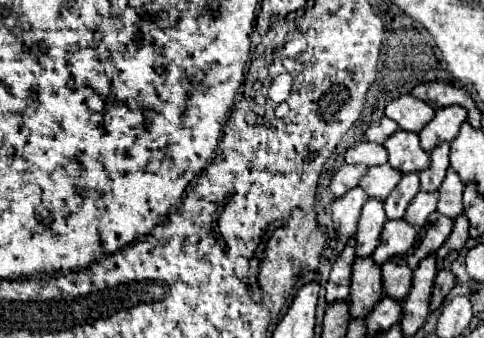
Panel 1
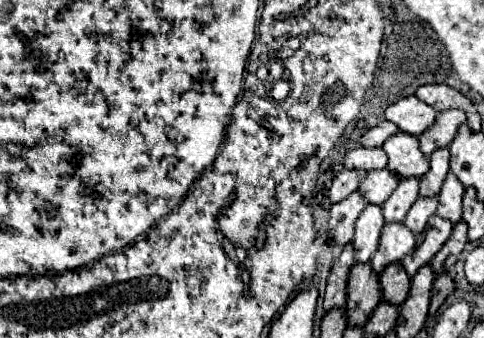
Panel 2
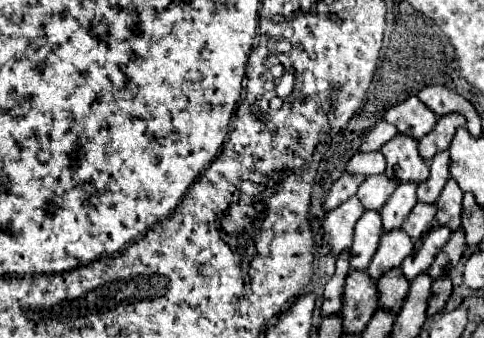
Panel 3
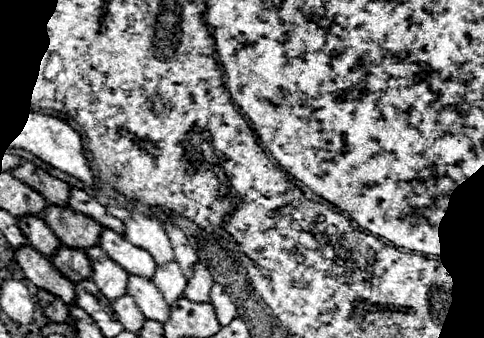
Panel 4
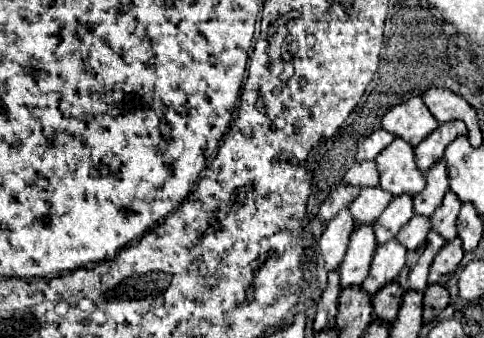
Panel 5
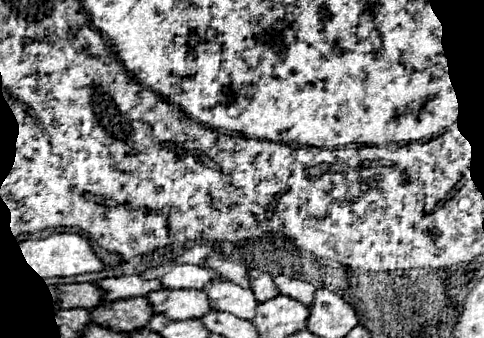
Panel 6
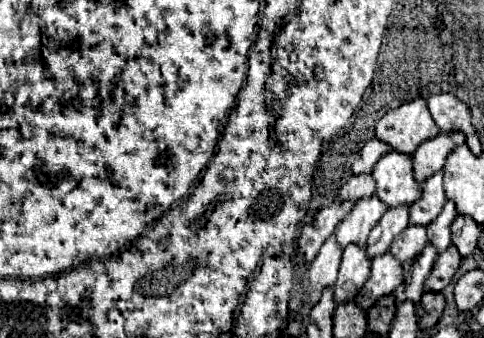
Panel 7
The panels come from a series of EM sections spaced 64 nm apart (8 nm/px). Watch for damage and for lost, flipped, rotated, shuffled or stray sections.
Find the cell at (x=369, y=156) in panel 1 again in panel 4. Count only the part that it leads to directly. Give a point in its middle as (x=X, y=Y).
(x=197, y=288)

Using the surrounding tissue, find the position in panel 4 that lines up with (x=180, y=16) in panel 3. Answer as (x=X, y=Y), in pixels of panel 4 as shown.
(x=407, y=164)

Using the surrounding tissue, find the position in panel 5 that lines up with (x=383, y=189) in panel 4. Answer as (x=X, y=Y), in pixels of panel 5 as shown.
(x=212, y=30)

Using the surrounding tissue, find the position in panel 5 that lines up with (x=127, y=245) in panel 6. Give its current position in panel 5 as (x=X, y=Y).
(x=284, y=300)

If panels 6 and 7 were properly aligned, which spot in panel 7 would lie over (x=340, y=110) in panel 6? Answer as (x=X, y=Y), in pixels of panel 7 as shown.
(x=211, y=59)

